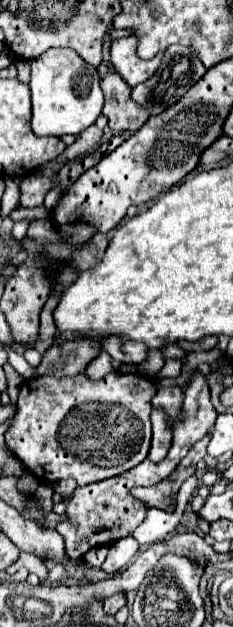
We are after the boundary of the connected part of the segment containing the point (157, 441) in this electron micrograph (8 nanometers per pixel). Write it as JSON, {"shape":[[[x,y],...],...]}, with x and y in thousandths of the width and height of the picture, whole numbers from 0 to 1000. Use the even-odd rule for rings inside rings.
{"shape":[[[687,652],[652,656],[652,710],[644,710],[644,722],[635,732],[678,738],[712,729],[721,716],[738,707],[738,684],[721,684],[721,675],[704,671],[704,659],[687,659]]]}

